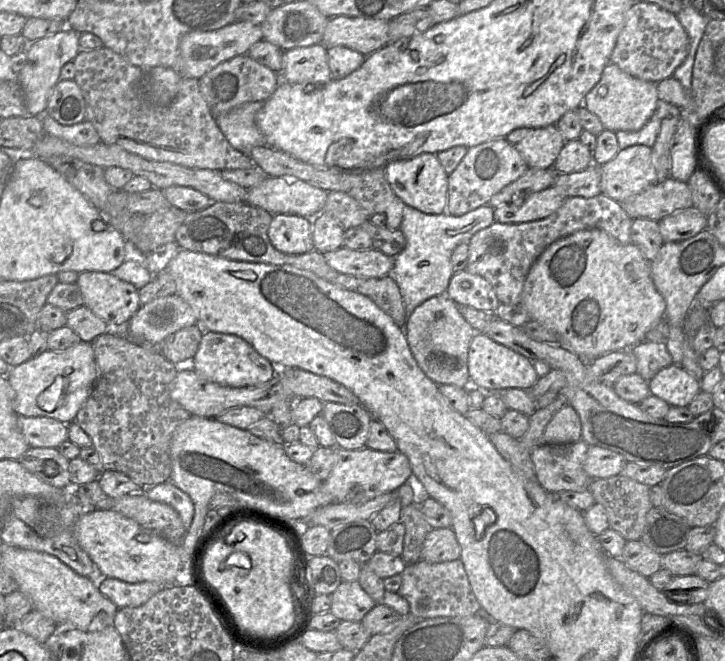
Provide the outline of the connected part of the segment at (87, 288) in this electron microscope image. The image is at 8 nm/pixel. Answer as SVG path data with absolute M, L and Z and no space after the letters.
M82 272L75 283L81 291L83 305L109 325L108 332L127 336L127 323L140 308L139 290L133 284L105 272Z

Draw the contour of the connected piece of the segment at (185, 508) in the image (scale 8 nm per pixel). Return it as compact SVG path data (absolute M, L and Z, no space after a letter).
M171 481L144 488L142 492L149 499L168 504L174 508L179 514L183 526L188 530L195 514L194 503L188 494L176 487Z

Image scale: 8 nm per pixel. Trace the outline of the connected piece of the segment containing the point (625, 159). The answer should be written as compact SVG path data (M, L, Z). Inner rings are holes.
M645 145L620 149L613 159L600 166L602 194L622 203L657 183L651 155L652 148Z

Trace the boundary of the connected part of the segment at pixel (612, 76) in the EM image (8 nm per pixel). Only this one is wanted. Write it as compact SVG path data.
M608 63L602 71L600 81L586 94L582 105L599 117L606 130L638 131L657 108L656 84L635 78L616 64Z

